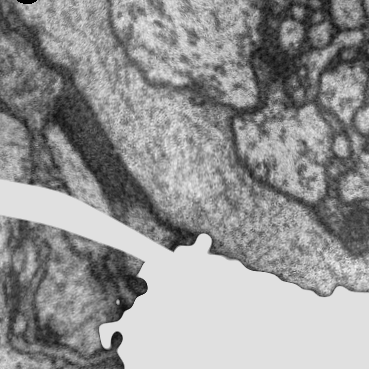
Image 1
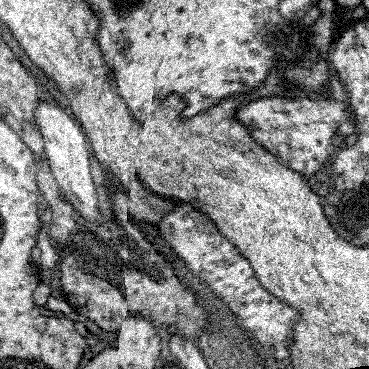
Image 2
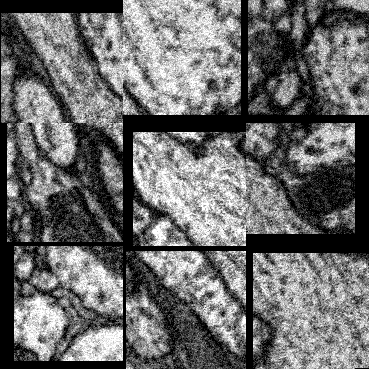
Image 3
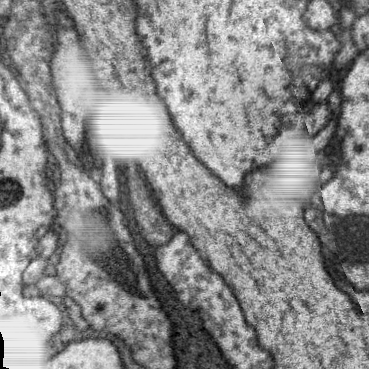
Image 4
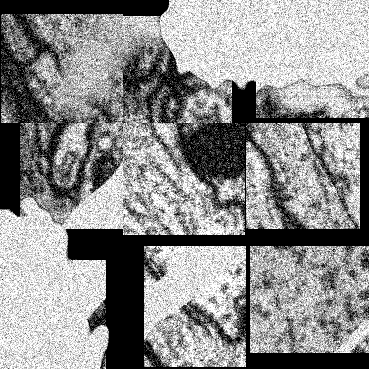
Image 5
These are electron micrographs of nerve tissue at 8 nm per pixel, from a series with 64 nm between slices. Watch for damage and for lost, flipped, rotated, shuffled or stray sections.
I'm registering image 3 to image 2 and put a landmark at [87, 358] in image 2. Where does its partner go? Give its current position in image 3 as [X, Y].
[70, 334]

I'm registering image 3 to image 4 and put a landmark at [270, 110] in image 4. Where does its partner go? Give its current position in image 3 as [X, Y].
[224, 71]

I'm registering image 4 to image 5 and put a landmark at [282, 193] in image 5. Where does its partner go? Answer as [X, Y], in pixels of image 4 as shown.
[91, 54]

